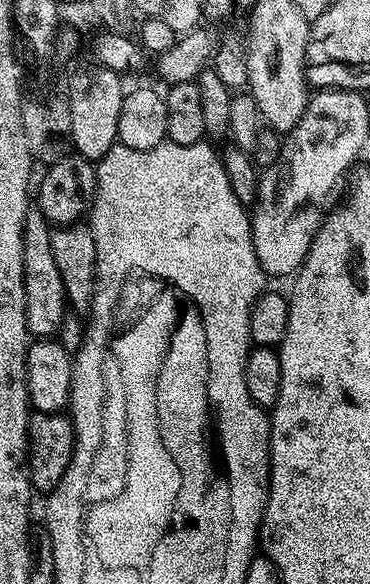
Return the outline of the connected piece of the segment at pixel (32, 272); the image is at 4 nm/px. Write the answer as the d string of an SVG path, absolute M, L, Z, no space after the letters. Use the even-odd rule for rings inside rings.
M28 206L23 226L23 276L25 277L25 321L27 330L35 337L51 337L69 315L65 285L60 270L53 261L50 237L53 227L42 215L38 206Z

